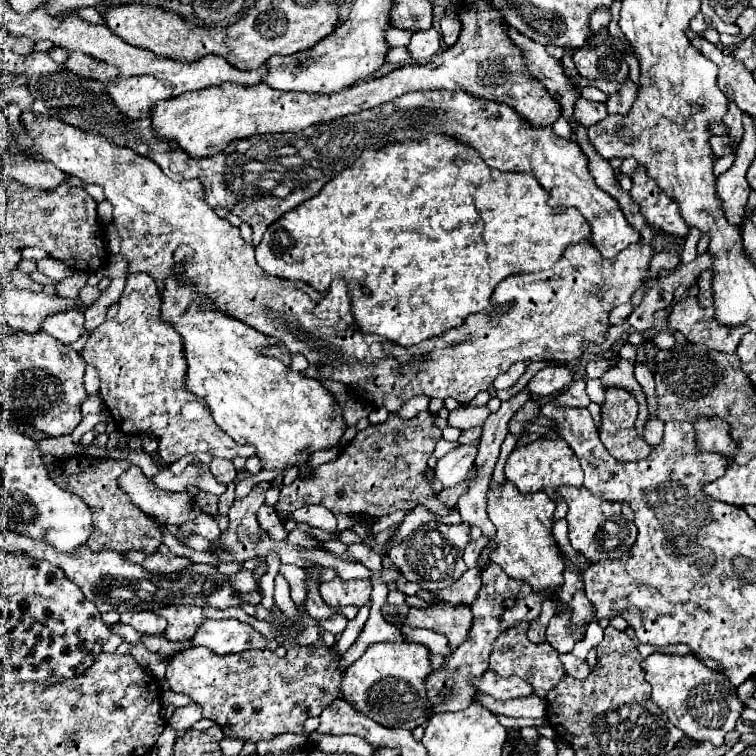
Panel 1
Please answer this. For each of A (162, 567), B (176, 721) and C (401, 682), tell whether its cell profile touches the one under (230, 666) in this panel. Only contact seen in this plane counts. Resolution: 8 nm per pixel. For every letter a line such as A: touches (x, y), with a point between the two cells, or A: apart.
A: apart
B: touches (200, 707)
C: touches (340, 683)

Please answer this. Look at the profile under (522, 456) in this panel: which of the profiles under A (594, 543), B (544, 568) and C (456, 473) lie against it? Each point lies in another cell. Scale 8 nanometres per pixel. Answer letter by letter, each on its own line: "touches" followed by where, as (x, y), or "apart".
A: touches (563, 498)
B: touches (534, 492)
C: apart

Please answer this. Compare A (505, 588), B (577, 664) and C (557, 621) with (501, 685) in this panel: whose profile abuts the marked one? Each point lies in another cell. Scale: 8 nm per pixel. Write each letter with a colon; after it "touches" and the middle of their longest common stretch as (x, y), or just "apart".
A: touches (478, 679)
B: apart
C: apart

